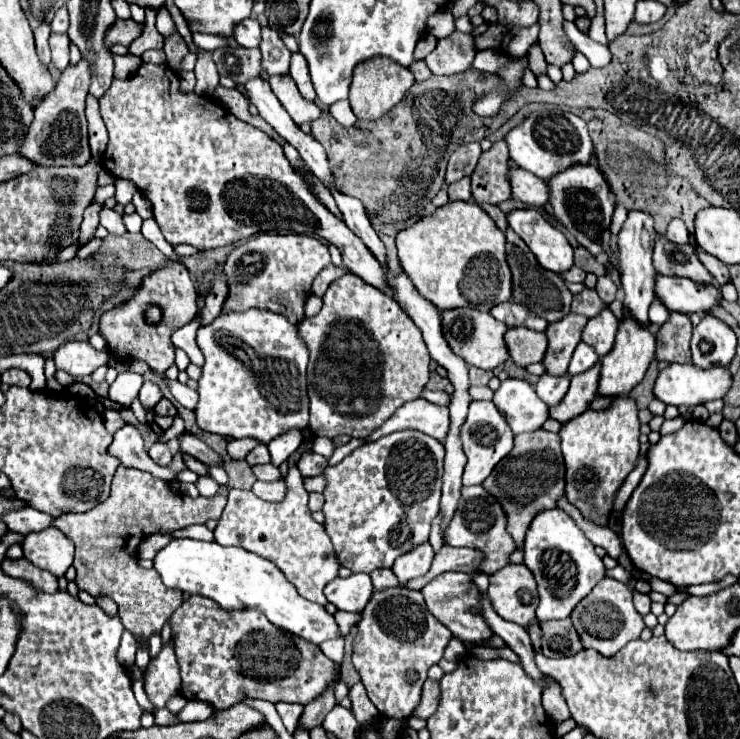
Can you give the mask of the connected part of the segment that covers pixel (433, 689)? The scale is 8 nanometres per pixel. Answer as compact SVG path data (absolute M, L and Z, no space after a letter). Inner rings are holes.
M428 680L422 688L422 700L420 700L418 708L414 710L414 716L420 720L426 720L434 714L436 708L438 708L438 682Z

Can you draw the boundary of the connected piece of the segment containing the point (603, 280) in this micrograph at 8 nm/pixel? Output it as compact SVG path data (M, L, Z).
M600 276L596 284L596 292L604 304L610 304L616 298L616 286L608 276Z

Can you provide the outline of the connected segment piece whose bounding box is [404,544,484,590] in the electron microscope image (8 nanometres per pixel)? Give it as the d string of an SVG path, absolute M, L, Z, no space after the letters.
M444 544L442 550L434 556L434 562L432 562L432 568L426 576L422 576L422 580L412 580L410 584L404 584L406 588L414 588L414 590L420 590L424 584L428 584L434 576L442 574L442 572L448 572L448 570L454 570L454 572L462 572L462 574L468 574L472 576L478 566L482 564L484 560L484 554L474 550L474 548L454 548L454 546L448 546Z

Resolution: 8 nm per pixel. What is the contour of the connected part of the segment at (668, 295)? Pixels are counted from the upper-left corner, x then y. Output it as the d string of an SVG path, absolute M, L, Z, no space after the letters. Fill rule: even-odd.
M658 276L656 278L656 296L662 298L668 310L680 314L706 314L712 306L718 304L718 286L716 284L696 284L690 278L678 276Z

